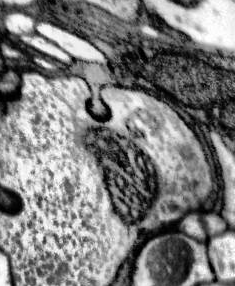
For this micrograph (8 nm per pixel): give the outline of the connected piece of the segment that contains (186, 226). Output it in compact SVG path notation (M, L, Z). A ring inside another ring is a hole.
M191 212L187 214L179 224L177 228L189 236L193 236L195 240L201 240L205 242L207 240L207 232L205 232L205 226L203 226L203 220L201 220L201 212Z

